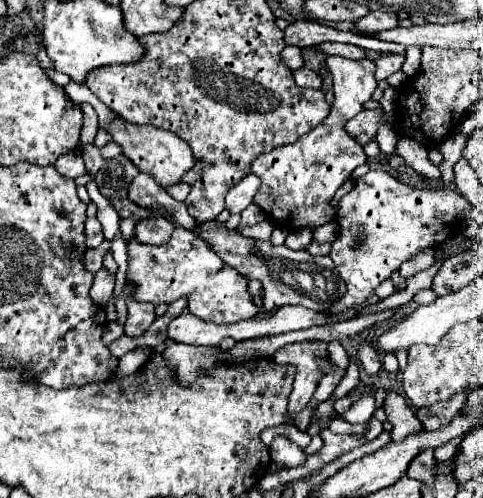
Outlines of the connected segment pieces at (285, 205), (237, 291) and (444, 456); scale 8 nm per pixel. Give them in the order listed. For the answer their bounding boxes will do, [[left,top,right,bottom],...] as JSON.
[[251,55,377,229],[127,227,257,325],[435,437,459,461]]

